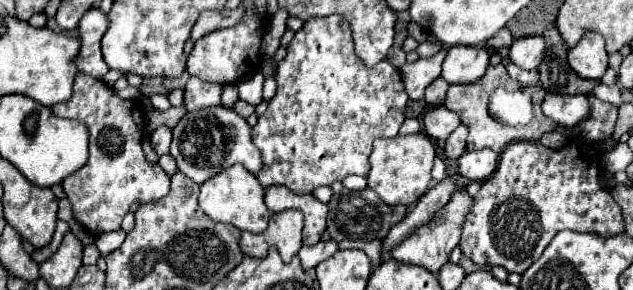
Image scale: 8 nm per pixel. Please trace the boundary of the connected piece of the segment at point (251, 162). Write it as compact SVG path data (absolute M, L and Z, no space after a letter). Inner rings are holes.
M223 105L185 113L185 117L173 127L171 157L175 159L179 171L193 179L197 185L205 183L207 179L221 173L221 169L227 169L235 163L245 165L253 175L261 169L259 149L251 141L251 127L233 109Z

